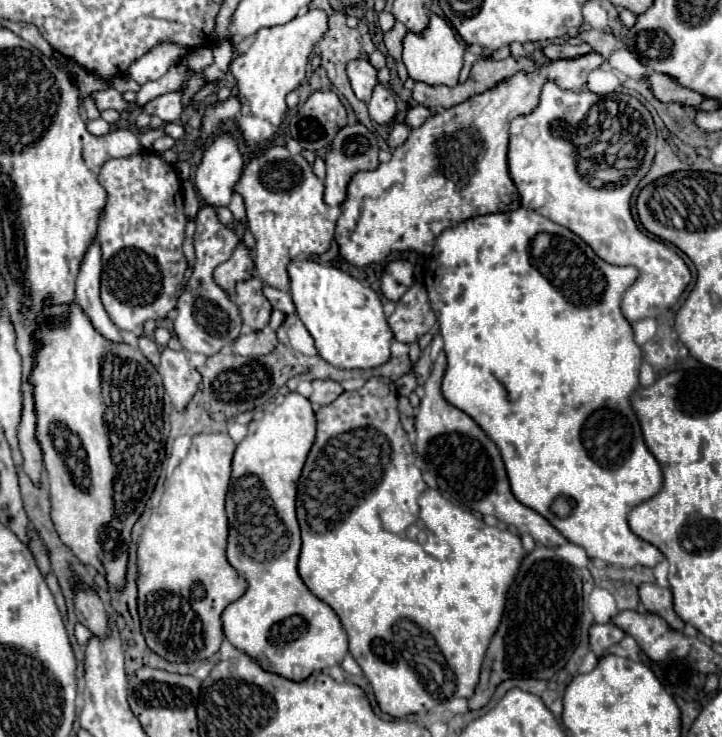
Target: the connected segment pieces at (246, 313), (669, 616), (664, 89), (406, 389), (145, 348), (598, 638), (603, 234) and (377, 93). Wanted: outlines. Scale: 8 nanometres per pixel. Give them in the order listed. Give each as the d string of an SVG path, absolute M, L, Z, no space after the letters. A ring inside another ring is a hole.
M251 278L245 282L239 282L235 288L235 304L241 312L243 324L251 326L253 330L263 330L263 326L269 324L271 316L271 304L261 292L263 284L259 278Z
M641 584L639 596L641 596L641 604L645 606L647 612L661 616L669 624L669 628L683 632L685 622L673 610L673 596L671 596L669 588L661 588L657 584Z
M651 72L651 74L645 76L645 82L649 84L655 98L661 100L661 102L677 102L677 104L683 104L683 106L697 106L703 100L701 94L679 86L675 80L671 80L665 74Z
M411 372L399 378L395 383L401 396L409 396L417 388L416 378Z
M141 336L139 338L139 350L151 360L151 364L159 366L159 346L155 344L153 338L147 338L147 336Z
M593 624L589 630L591 650L597 656L601 656L607 648L611 648L613 644L619 644L623 636L625 632L621 632L621 628L617 628L615 624Z
M547 82L541 92L539 106L525 116L511 122L509 140L509 174L519 190L521 206L539 212L541 216L553 220L575 232L585 240L593 252L609 264L635 266L639 270L637 282L625 292L621 310L629 322L641 318L655 318L669 306L673 306L687 284L691 282L691 272L683 258L669 248L665 242L655 240L639 230L631 216L631 194L639 180L647 174L655 156L655 126L649 110L633 96L613 92L607 96L597 96L589 90L561 90L555 82ZM563 126L563 136L553 136L551 128Z
M377 84L373 88L373 96L371 100L367 102L367 108L369 108L369 116L373 122L377 124L387 124L393 120L395 112L397 112L397 104L395 104L395 98L393 94L383 86L383 84Z

